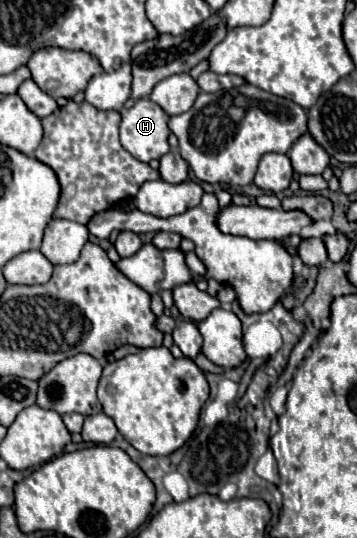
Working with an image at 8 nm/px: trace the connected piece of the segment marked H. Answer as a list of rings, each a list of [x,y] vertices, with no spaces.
[[[150,98],[136,100],[122,112],[120,142],[140,162],[160,160],[168,146],[168,114]]]

